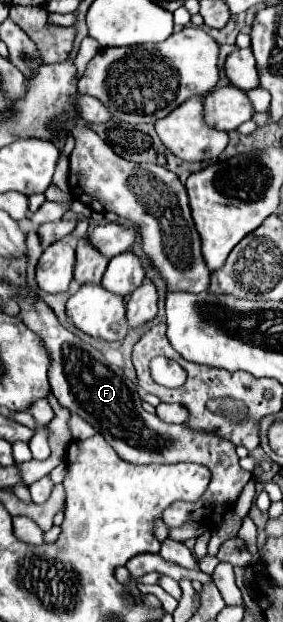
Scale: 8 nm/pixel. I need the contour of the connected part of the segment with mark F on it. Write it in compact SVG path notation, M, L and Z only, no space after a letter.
M28 232L26 236L28 246L28 270L26 270L26 298L18 300L20 306L20 318L22 322L38 334L38 338L44 342L44 348L50 356L50 386L58 402L66 408L70 408L72 414L82 416L88 424L92 424L122 456L124 460L130 460L134 464L150 464L150 462L196 462L204 464L212 472L210 486L206 488L200 502L174 502L164 512L164 524L168 528L182 526L190 520L200 520L208 524L210 528L216 528L224 516L218 516L218 510L226 514L236 502L244 488L244 484L252 478L252 472L246 472L238 464L236 446L230 444L230 440L224 440L212 432L194 430L186 424L166 424L156 414L148 414L142 408L142 400L138 396L138 388L134 382L126 378L122 368L110 364L96 348L88 346L86 342L78 340L76 336L66 330L58 318L54 316L52 308L38 296L36 282L34 282L34 266L42 254L42 244L38 240L36 232Z

